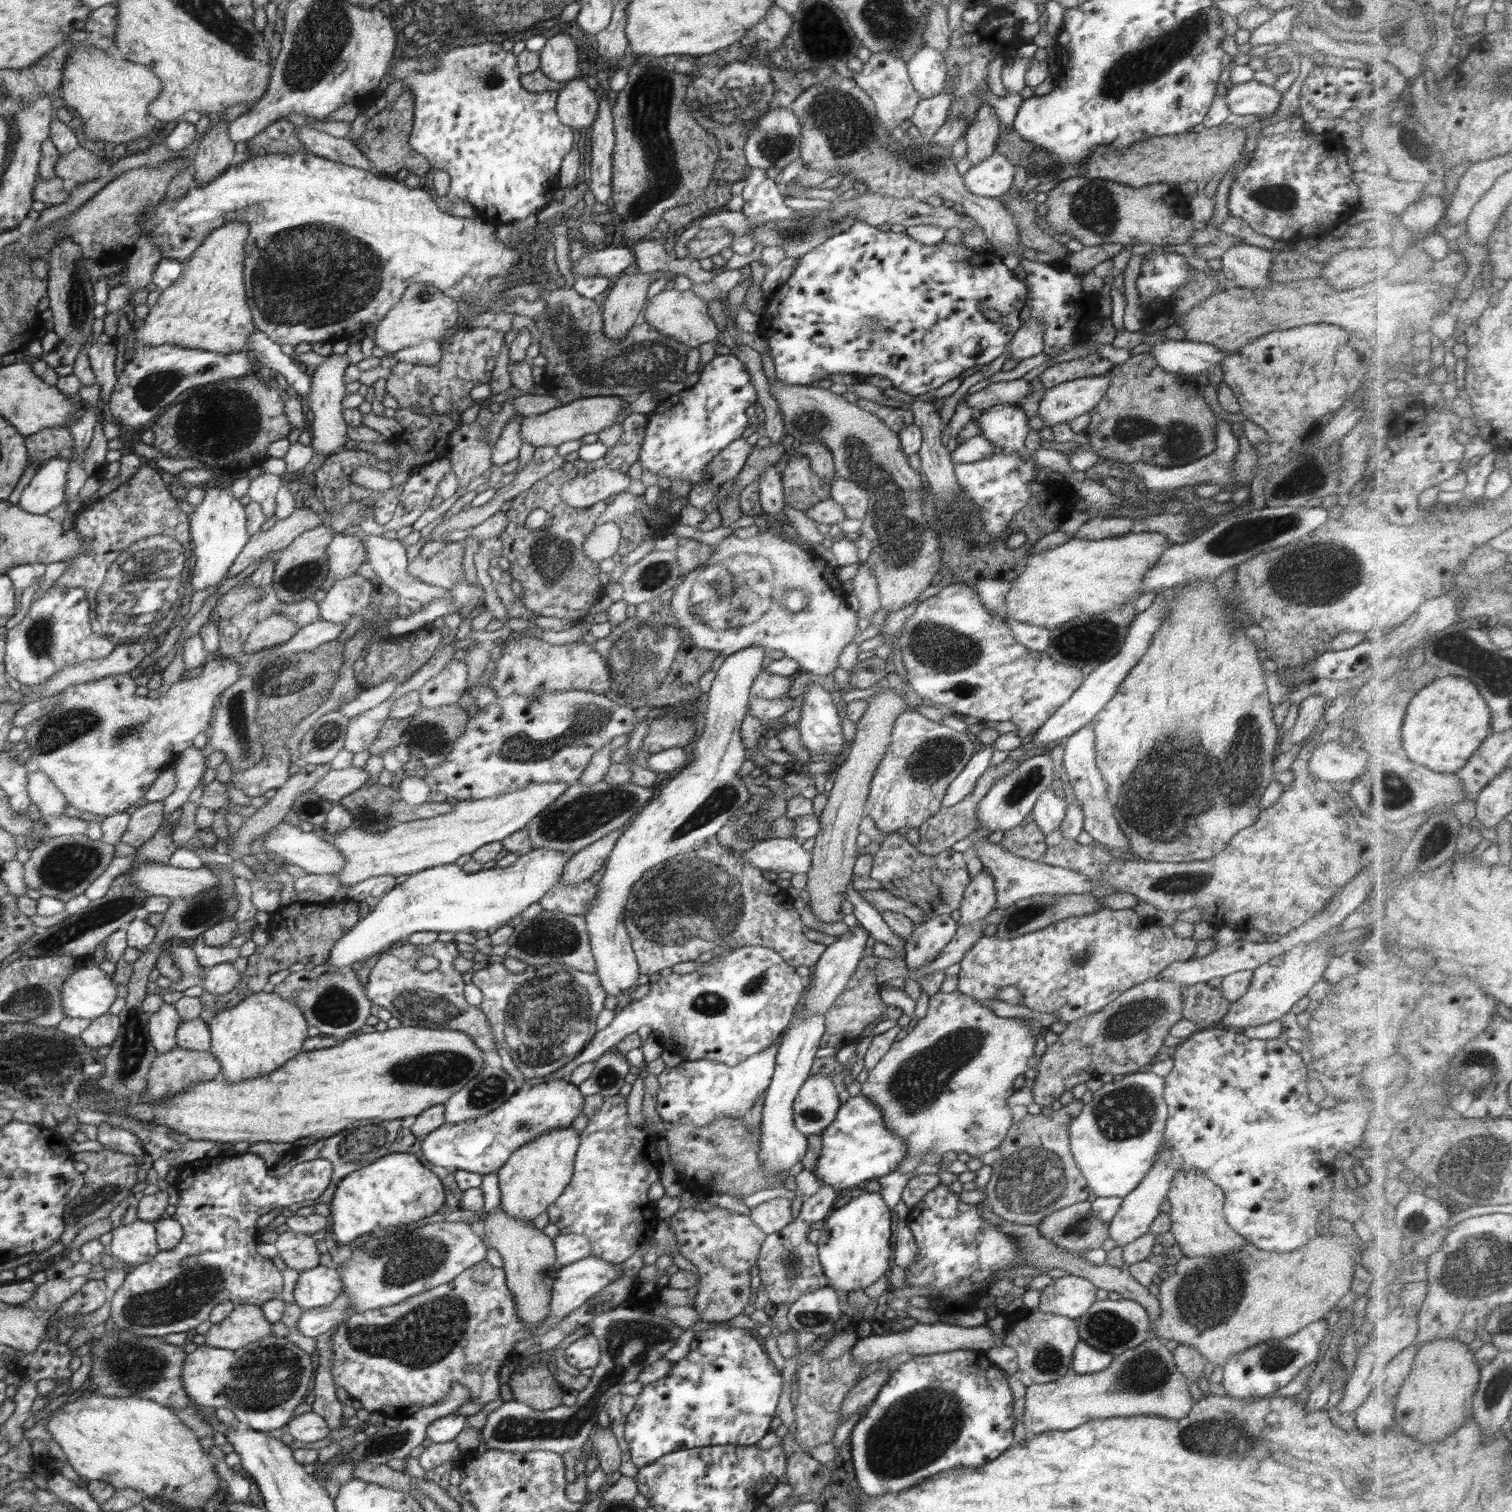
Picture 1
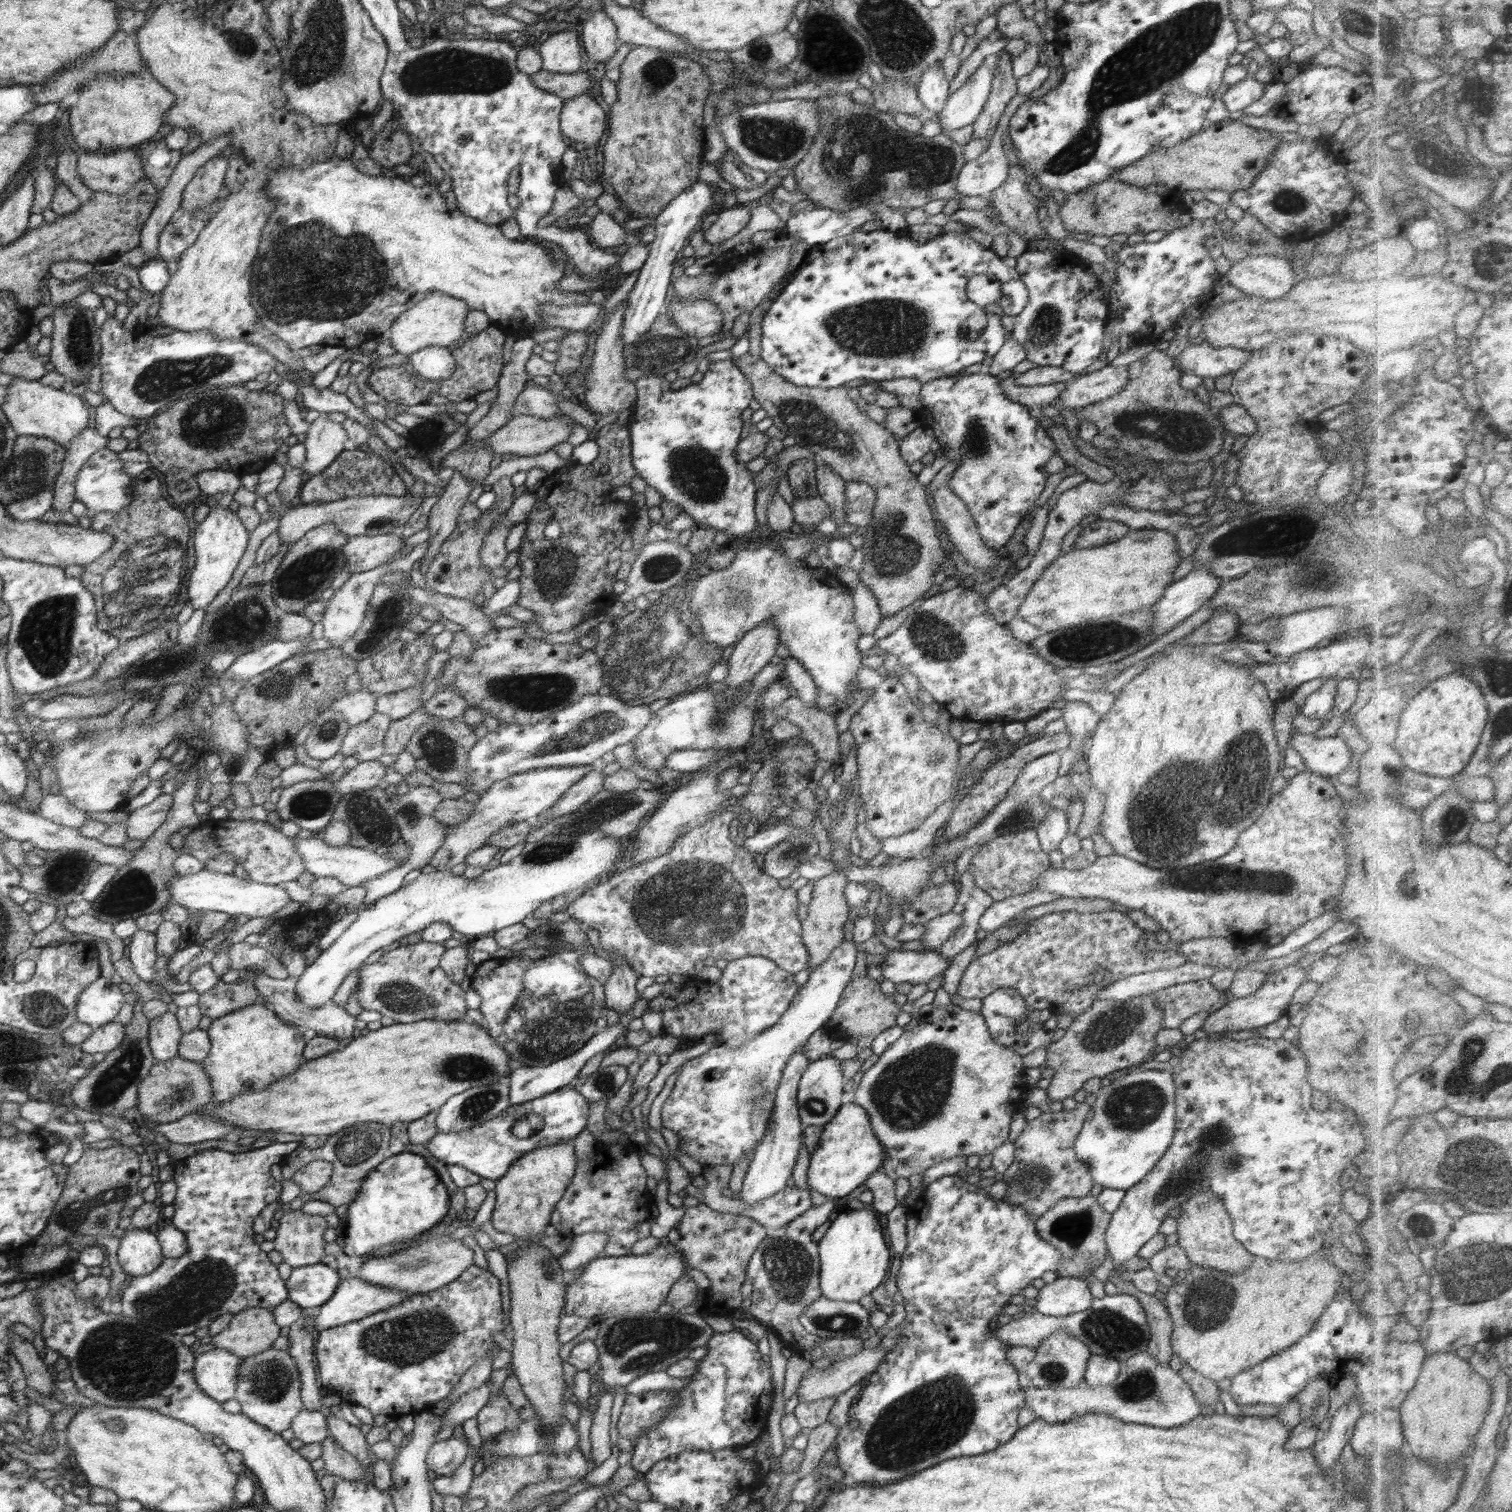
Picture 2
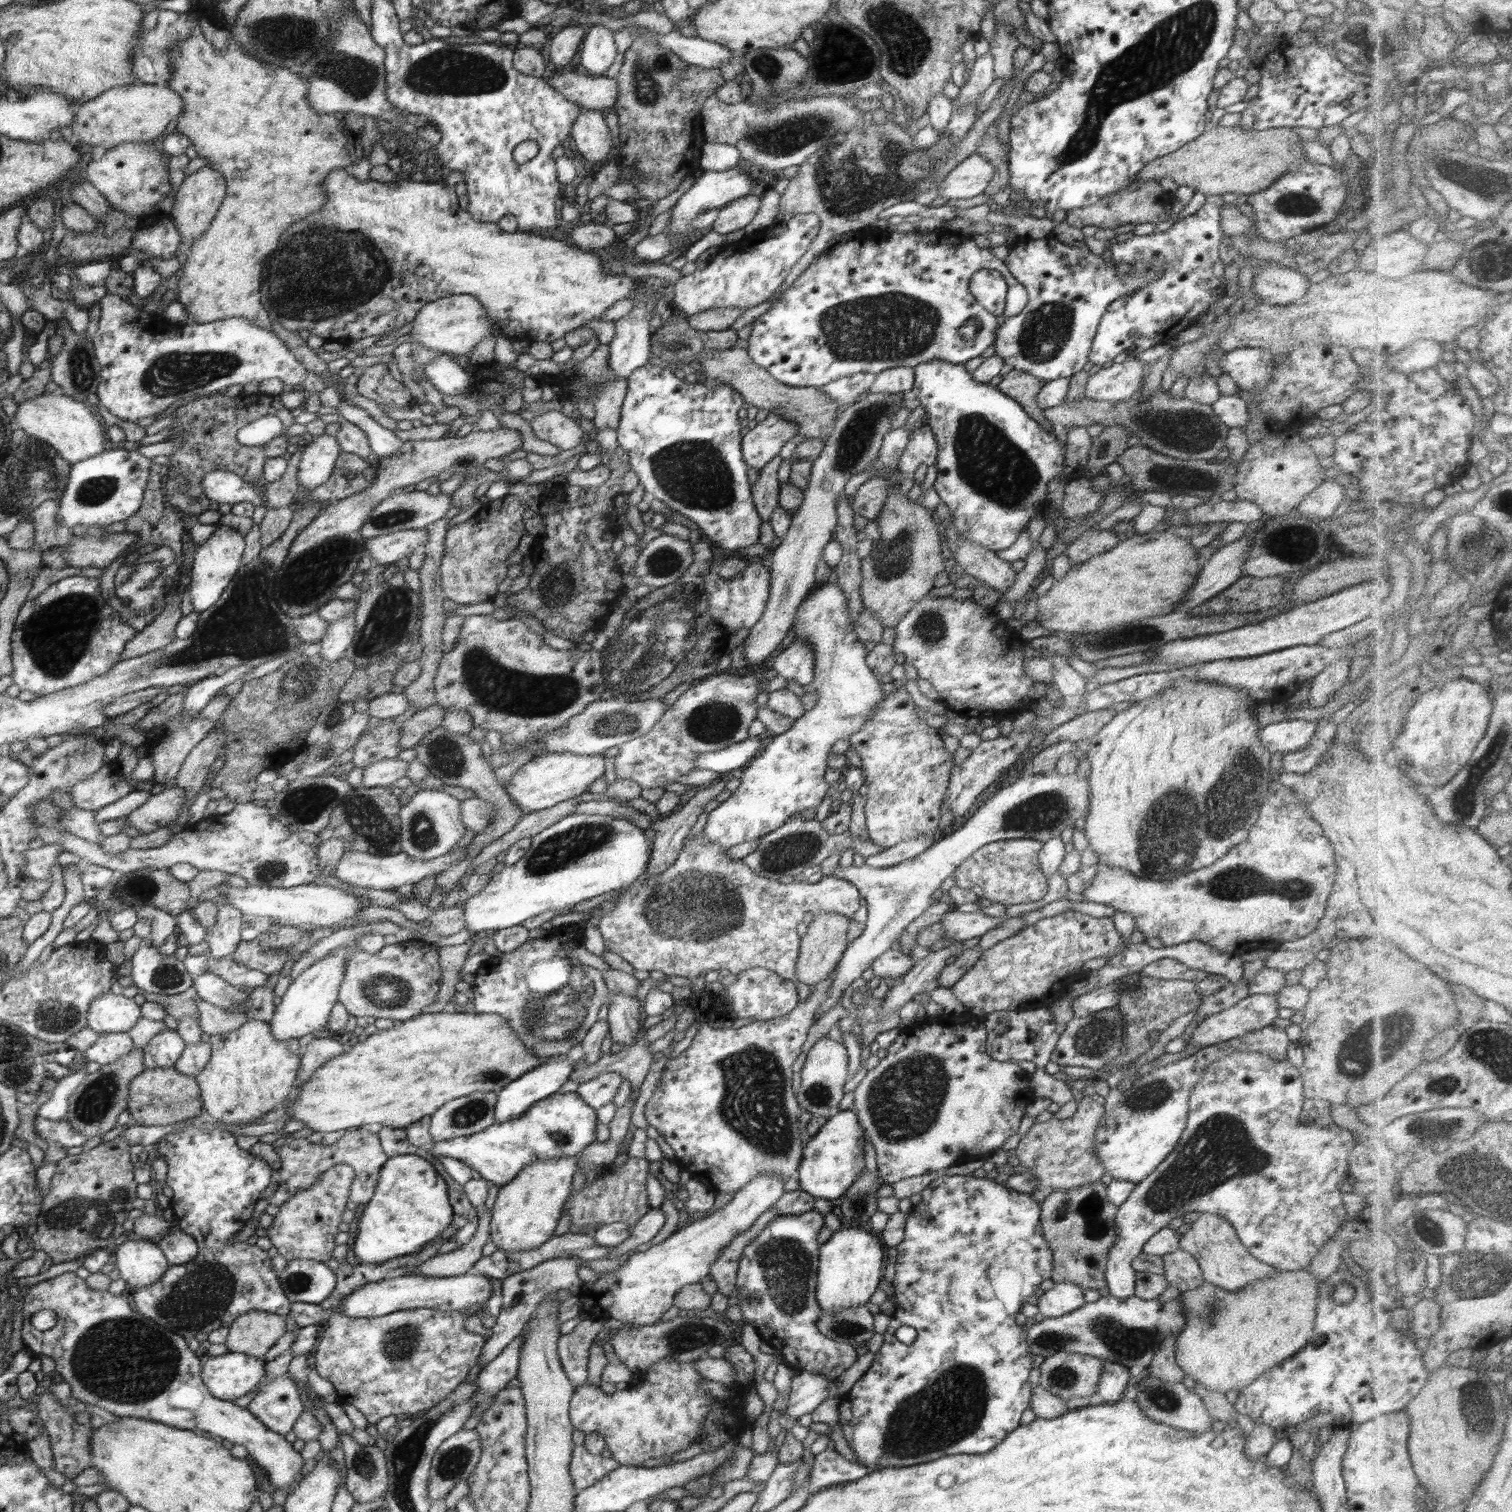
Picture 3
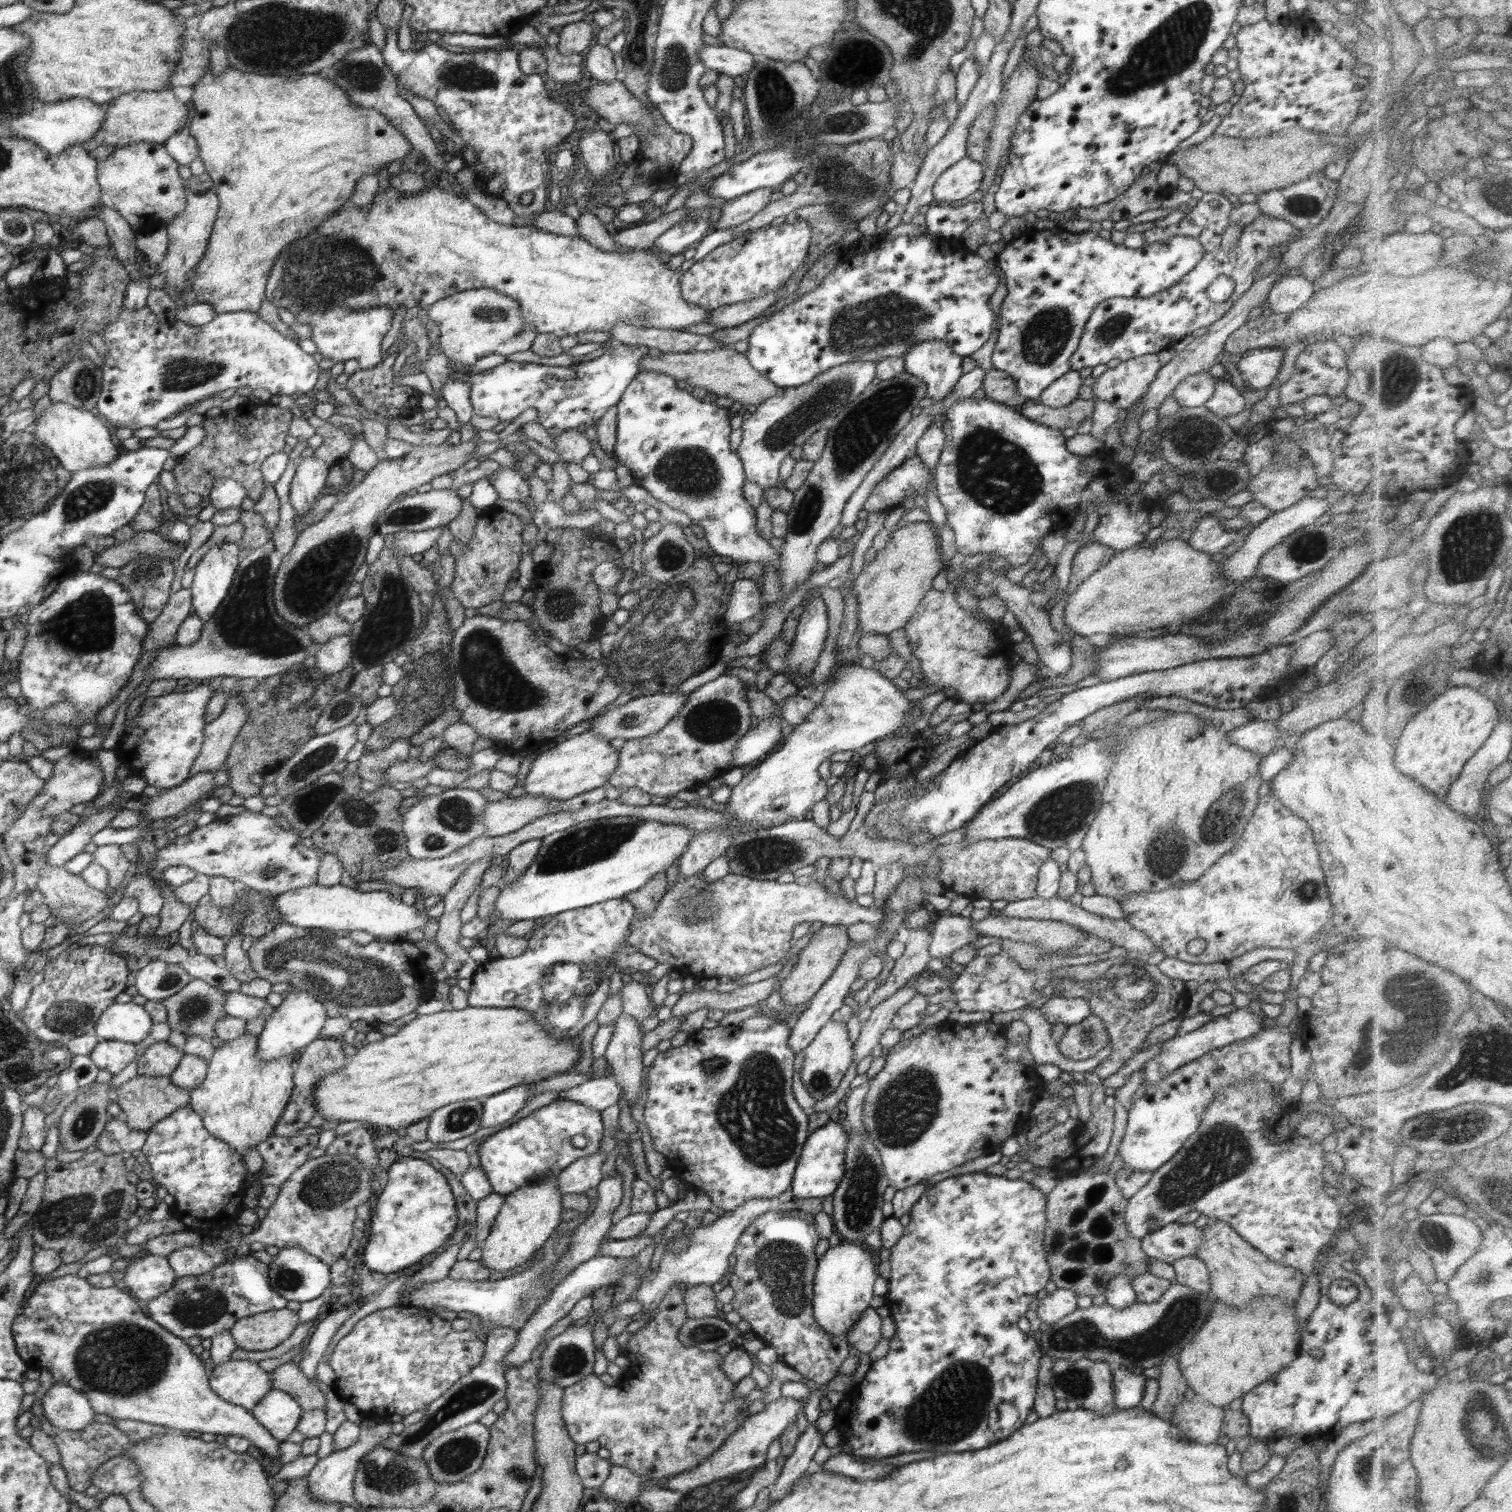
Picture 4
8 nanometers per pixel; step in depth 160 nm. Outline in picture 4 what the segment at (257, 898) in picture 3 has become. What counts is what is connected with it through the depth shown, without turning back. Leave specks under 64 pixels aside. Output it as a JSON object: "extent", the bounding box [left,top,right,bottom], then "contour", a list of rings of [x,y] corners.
{"extent":[271,883,428,939],"contour":[[[338,883],[336,886],[320,886],[313,884],[306,888],[298,888],[271,895],[275,907],[280,911],[282,922],[295,924],[302,928],[317,928],[331,931],[364,930],[373,937],[403,939],[410,930],[423,929],[428,922],[426,912],[420,912],[414,905],[404,904],[386,891],[361,892]]]}

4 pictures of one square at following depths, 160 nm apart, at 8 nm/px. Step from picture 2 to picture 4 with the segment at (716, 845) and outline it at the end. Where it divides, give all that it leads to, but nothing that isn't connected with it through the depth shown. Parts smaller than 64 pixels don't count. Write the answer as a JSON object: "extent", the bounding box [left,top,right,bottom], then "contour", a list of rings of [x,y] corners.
{"extent":[624,872,887,982],"contour":[[[699,872],[688,878],[679,876],[678,881],[664,893],[652,914],[639,910],[636,912],[630,933],[624,939],[626,946],[640,950],[656,961],[656,964],[670,964],[674,975],[680,978],[690,976],[700,982],[702,979],[720,979],[723,976],[736,980],[777,964],[789,951],[794,927],[801,922],[820,921],[822,925],[847,927],[864,922],[876,927],[879,922],[883,922],[887,910],[884,905],[877,905],[875,902],[871,906],[862,907],[856,900],[846,898],[841,891],[829,892],[825,885],[819,885],[816,881],[802,886],[795,882],[778,883],[728,873],[724,878],[708,882],[703,879],[703,872]]]}

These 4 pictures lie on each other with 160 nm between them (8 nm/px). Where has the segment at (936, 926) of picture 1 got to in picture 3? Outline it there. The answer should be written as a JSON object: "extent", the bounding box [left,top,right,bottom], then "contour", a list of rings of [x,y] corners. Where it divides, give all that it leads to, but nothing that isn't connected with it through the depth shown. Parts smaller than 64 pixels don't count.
{"extent":[940,909,1006,941],"contour":[[[957,909],[946,912],[940,922],[946,931],[946,938],[956,941],[966,941],[982,937],[993,928],[1000,926],[1006,918],[992,918],[981,910],[971,913],[960,912]]]}

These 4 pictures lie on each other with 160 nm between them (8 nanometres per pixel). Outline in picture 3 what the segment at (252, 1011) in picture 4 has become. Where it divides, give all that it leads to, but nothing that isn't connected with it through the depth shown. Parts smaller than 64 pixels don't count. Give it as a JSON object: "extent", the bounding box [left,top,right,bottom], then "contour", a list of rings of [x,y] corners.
{"extent":[193,972,249,1009],"contour":[[[206,972],[193,982],[193,988],[202,1001],[220,1009],[228,1009],[240,1003],[248,1003],[249,992],[226,983],[220,976]]]}

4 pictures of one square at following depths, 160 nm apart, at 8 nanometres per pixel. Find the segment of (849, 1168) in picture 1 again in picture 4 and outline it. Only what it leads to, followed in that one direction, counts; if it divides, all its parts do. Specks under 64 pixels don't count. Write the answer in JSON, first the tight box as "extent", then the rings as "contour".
{"extent":[791,1119,848,1198],"contour":[[[833,1119],[822,1126],[822,1128],[810,1132],[806,1142],[803,1144],[800,1156],[798,1157],[798,1164],[794,1171],[791,1184],[793,1198],[825,1198],[836,1190],[838,1183],[845,1175],[844,1151],[847,1142],[848,1133],[845,1131],[842,1122]]]}

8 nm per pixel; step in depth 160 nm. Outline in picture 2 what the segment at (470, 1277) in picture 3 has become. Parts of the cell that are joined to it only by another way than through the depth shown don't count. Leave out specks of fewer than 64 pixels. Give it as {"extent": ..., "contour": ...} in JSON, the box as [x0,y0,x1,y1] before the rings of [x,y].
{"extent":[314,1277,410,1332],"contour":[[[358,1277],[346,1279],[341,1282],[340,1286],[337,1286],[337,1292],[333,1294],[333,1297],[326,1301],[324,1305],[319,1306],[320,1311],[316,1316],[314,1328],[321,1332],[327,1328],[354,1322],[354,1320],[361,1321],[362,1318],[369,1317],[371,1314],[380,1312],[380,1310],[386,1310],[391,1306],[396,1306],[410,1297],[410,1293],[403,1293],[398,1289],[389,1289]]]}

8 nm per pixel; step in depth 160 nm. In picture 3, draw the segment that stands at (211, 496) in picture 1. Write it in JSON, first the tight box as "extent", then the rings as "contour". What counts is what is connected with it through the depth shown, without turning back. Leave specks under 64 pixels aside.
{"extent":[190,524,244,614],"contour":[[[217,524],[212,536],[205,544],[196,546],[196,554],[194,554],[194,563],[192,566],[190,598],[194,611],[199,614],[209,610],[213,605],[217,605],[222,597],[222,592],[230,584],[230,580],[234,578],[240,569],[240,558],[244,552],[244,538],[238,531],[232,529],[228,525]]]}

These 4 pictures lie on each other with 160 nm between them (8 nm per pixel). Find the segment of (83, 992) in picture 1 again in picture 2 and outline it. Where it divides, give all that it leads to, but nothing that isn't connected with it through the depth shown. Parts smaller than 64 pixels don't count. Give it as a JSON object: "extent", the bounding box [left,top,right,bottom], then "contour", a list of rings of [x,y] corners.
{"extent":[77,978,124,1029],"contour":[[[110,978],[98,979],[80,996],[77,1022],[88,1024],[93,1029],[109,1025],[118,1017],[124,1002],[124,992]]]}

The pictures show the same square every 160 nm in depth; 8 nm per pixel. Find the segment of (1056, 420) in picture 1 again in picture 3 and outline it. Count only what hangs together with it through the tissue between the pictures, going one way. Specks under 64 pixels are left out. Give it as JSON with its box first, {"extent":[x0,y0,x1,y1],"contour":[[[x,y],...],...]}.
{"extent":[1085,356,1148,402],"contour":[[[1128,356],[1124,362],[1101,368],[1088,377],[1085,396],[1090,400],[1122,402],[1130,400],[1143,385],[1148,364]]]}

